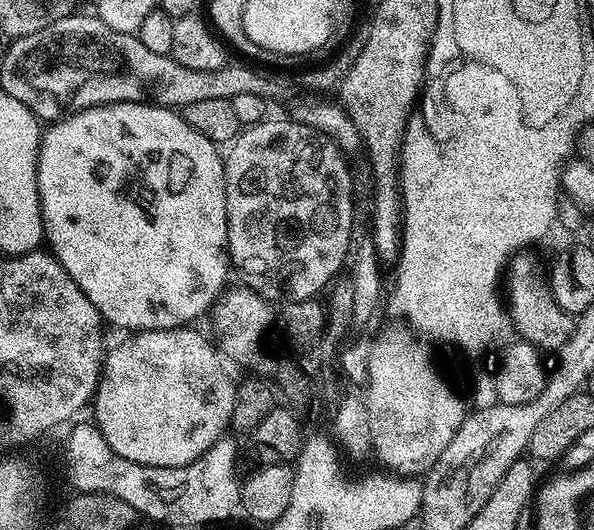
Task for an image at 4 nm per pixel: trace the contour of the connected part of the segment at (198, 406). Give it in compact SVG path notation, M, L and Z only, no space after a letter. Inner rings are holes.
M176 326L174 330L143 330L126 337L129 338L126 342L119 343L110 354L108 351L104 355L101 379L93 398L93 409L95 408L93 418L101 434L111 444L112 450L124 459L147 467L183 467L205 454L228 431L233 419L234 406L237 403L238 379L235 380L230 363L226 361L218 347L212 341L209 343L199 331L193 329L197 328Z

